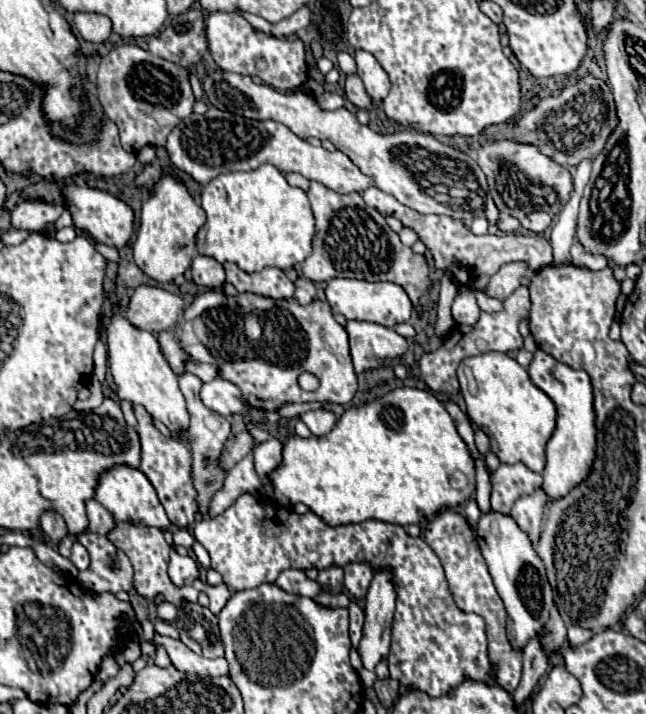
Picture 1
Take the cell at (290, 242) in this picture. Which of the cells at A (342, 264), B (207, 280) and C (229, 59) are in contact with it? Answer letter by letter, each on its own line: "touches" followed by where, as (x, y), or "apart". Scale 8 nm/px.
A: touches (314, 228)
B: touches (210, 257)
C: apart

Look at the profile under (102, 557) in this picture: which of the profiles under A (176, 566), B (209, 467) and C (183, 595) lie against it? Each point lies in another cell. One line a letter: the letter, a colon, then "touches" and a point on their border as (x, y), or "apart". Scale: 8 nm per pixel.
A: apart
B: apart
C: touches (125, 555)

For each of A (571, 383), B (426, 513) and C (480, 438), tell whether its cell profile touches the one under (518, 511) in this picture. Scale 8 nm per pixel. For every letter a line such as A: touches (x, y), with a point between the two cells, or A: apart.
A: touches (545, 494)
B: apart
C: apart

